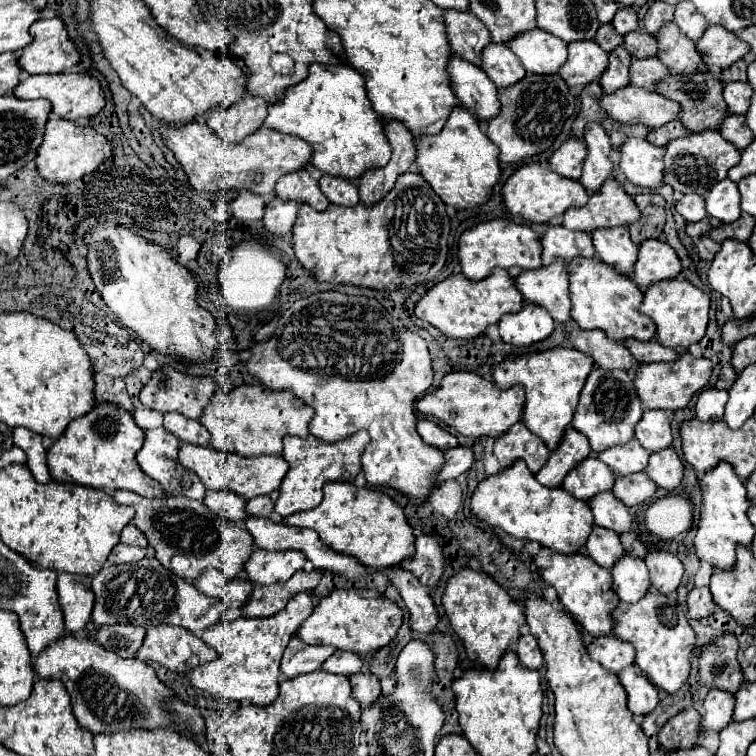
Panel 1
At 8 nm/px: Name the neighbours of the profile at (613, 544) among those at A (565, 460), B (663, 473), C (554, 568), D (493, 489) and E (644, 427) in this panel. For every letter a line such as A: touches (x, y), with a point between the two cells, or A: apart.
A: apart
B: apart
C: touches (595, 561)
D: touches (588, 537)
E: apart

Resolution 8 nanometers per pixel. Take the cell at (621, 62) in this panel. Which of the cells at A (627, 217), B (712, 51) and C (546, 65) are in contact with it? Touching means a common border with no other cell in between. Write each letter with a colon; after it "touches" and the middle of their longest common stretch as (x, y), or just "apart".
A: apart
B: apart
C: apart

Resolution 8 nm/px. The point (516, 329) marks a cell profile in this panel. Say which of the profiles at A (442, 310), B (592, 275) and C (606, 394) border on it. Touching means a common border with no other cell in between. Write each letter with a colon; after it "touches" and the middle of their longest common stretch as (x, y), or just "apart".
A: touches (510, 312)
B: apart
C: apart

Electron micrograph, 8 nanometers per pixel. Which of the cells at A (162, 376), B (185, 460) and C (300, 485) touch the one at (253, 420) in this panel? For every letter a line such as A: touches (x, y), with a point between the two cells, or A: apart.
A: touches (206, 404)
B: touches (241, 455)
C: touches (291, 435)

